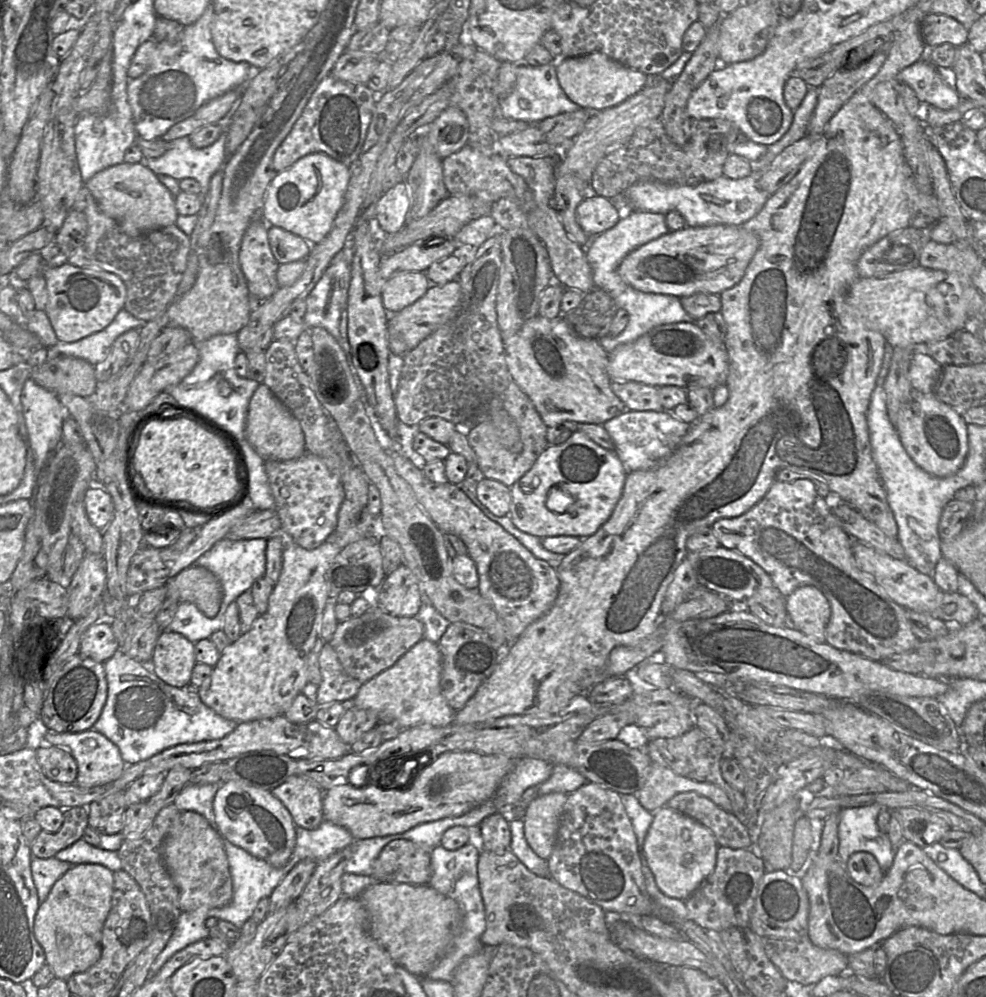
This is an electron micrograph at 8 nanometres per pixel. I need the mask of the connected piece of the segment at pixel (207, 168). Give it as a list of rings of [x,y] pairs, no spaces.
[[[227,115],[222,119],[220,124],[223,125],[224,132],[219,139],[212,145],[205,148],[195,148],[190,138],[182,137],[170,142],[170,148],[159,158],[143,159],[141,162],[156,175],[167,175],[180,181],[185,178],[195,179],[200,183],[201,193],[199,196],[204,198],[210,187],[212,176],[222,167],[227,161],[227,129],[230,124],[231,115]]]

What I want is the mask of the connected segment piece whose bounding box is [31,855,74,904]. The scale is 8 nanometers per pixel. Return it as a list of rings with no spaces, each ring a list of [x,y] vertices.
[[[32,855],[31,873],[40,904],[46,900],[58,879],[73,866],[74,865],[69,862],[56,859],[55,856],[41,859]]]

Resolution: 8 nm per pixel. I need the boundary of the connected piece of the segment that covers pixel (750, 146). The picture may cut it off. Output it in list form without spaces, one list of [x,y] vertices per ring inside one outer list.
[[[809,87],[807,93],[794,111],[793,122],[785,135],[777,142],[766,146],[747,140],[745,143],[736,143],[733,153],[742,156],[752,163],[752,173],[742,179],[733,180],[725,175],[694,186],[681,186],[658,181],[641,181],[633,184],[621,194],[611,200],[618,208],[620,217],[626,217],[632,210],[648,211],[667,214],[670,211],[679,212],[689,227],[706,227],[712,225],[743,225],[755,217],[764,207],[769,194],[759,186],[759,180],[772,161],[785,148],[802,139],[807,134],[807,127],[818,99],[818,89]]]

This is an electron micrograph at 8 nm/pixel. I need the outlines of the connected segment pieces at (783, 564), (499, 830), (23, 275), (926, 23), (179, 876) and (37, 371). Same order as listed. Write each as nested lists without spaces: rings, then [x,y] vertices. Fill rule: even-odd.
[[[775,480],[763,498],[752,508],[737,517],[718,519],[711,529],[722,547],[734,549],[760,566],[784,597],[802,586],[809,585],[819,589],[831,608],[826,626],[828,645],[880,662],[893,654],[914,651],[920,642],[911,630],[906,609],[890,599],[873,579],[857,566],[852,553],[852,538],[834,515],[830,501],[816,492],[811,481]]]
[[[495,812],[484,818],[479,827],[483,839],[483,849],[496,853],[510,850],[510,827],[501,812]]]
[[[41,253],[31,254],[13,271],[15,282],[19,284],[26,284],[39,274],[44,276],[48,291],[45,313],[59,342],[76,342],[103,330],[124,308],[127,289],[121,278],[113,273],[77,267],[69,262],[59,267],[49,267]]]
[[[925,13],[920,20],[920,28],[928,48],[943,43],[959,47],[968,41],[968,29],[956,19],[945,14]]]
[[[182,811],[162,844],[163,862],[179,892],[182,911],[200,907],[222,908],[233,898],[232,878],[224,848],[224,838],[199,813]]]
[[[58,357],[33,367],[30,378],[39,386],[59,394],[90,397],[96,390],[94,366],[74,357]]]

